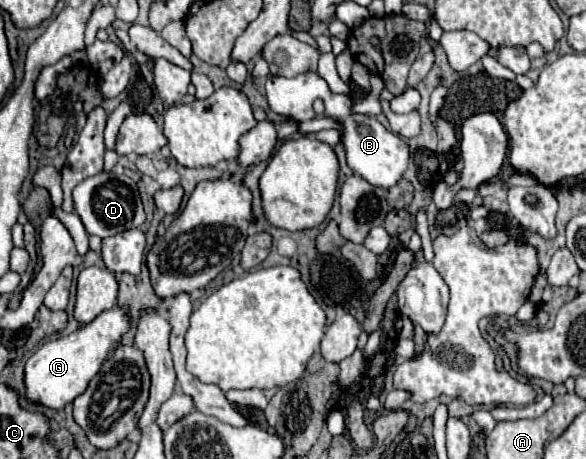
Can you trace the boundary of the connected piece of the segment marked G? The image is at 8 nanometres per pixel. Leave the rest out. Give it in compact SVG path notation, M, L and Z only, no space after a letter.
M112 307L102 311L92 323L76 329L74 333L44 343L28 361L26 361L26 387L28 399L42 403L52 409L62 409L72 403L80 393L86 391L90 379L106 363L112 349L120 345L122 335L130 329L130 317L126 307Z

